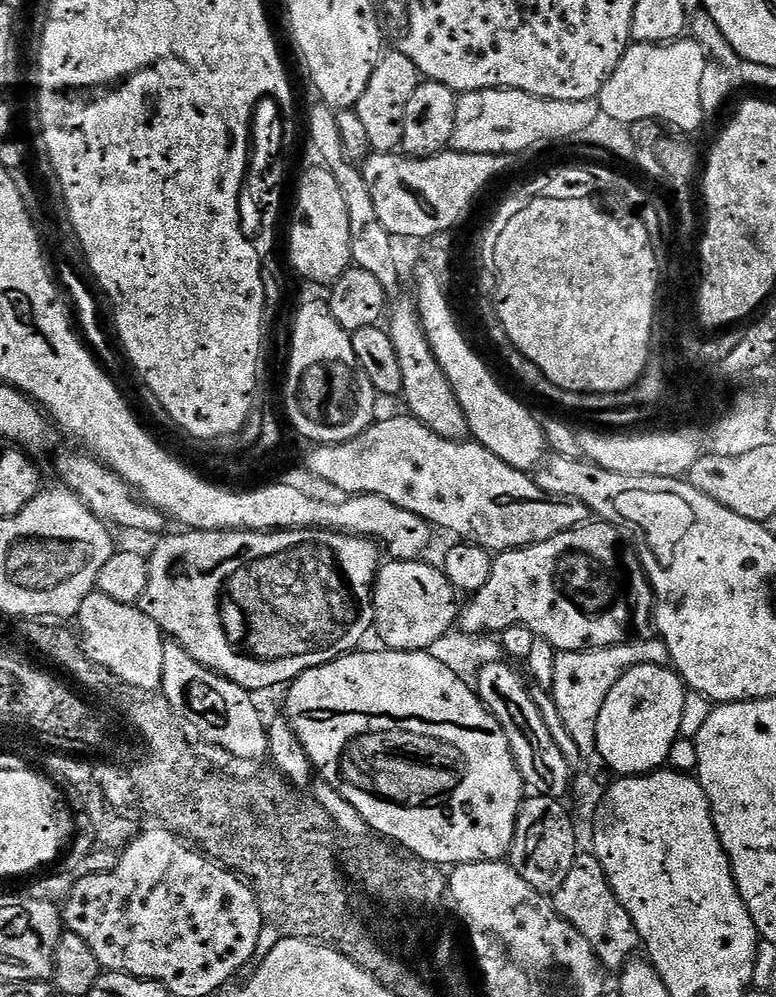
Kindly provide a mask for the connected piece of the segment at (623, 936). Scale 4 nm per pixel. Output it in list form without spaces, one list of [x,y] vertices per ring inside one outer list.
[[[577,855],[574,866],[570,866],[570,874],[566,874],[566,882],[558,886],[551,902],[559,916],[574,925],[582,938],[590,942],[605,969],[623,969],[624,965],[637,955],[636,947],[641,947],[642,944],[640,936],[633,929],[630,914],[624,909],[622,902],[618,902],[612,884],[602,870],[602,862],[598,862],[596,856]]]

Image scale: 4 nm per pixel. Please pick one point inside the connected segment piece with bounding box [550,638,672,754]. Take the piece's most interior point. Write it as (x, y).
(582, 680)

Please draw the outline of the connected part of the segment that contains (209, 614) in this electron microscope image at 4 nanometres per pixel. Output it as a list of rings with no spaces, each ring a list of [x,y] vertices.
[[[293,528],[291,530],[273,530],[271,532],[246,532],[243,530],[221,530],[218,532],[197,532],[180,530],[177,536],[165,535],[160,545],[150,552],[148,569],[150,578],[146,582],[146,594],[142,594],[139,607],[154,622],[158,622],[165,637],[182,645],[202,666],[211,672],[225,676],[230,682],[259,694],[263,688],[287,686],[298,679],[303,672],[329,664],[340,656],[361,647],[361,637],[366,630],[374,627],[372,611],[372,586],[376,582],[376,573],[380,570],[381,549],[373,541],[362,536],[349,536],[346,532],[333,532],[319,528]]]

